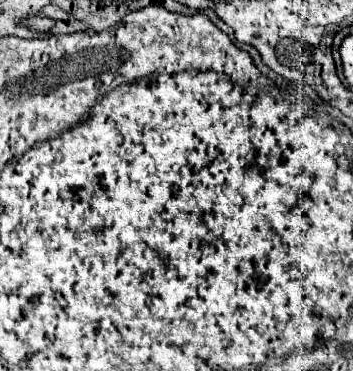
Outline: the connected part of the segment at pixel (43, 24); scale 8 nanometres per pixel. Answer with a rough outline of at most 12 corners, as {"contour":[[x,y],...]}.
{"contour":[[45,17],[25,19],[37,31],[49,31],[53,27],[53,19]]}

